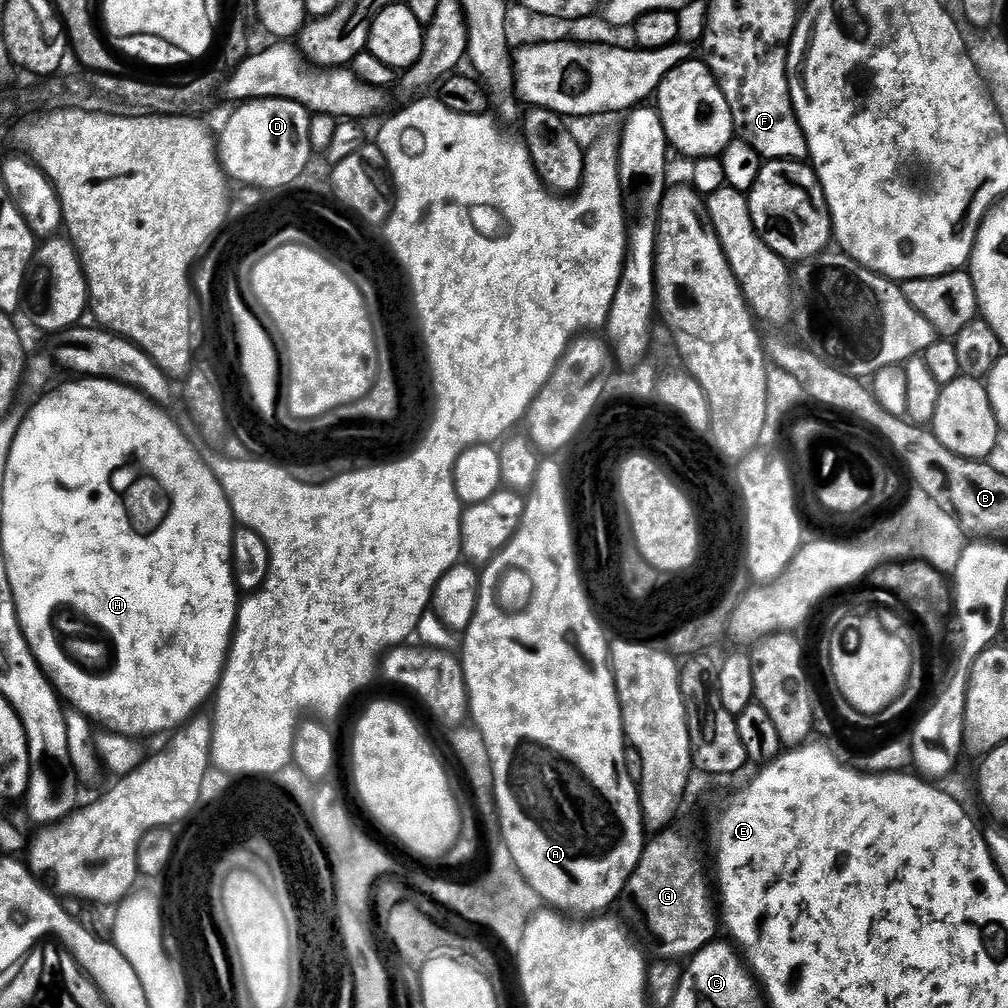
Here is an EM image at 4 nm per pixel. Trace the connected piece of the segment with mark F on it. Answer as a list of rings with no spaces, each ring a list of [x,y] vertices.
[[[707,64],[714,74],[722,94],[726,94],[726,102],[730,106],[732,126],[735,135],[746,141],[765,161],[769,160],[794,160],[807,161],[808,143],[804,137],[804,131],[800,125],[800,119],[796,117],[796,111],[792,105],[792,95],[788,93],[788,64]]]

